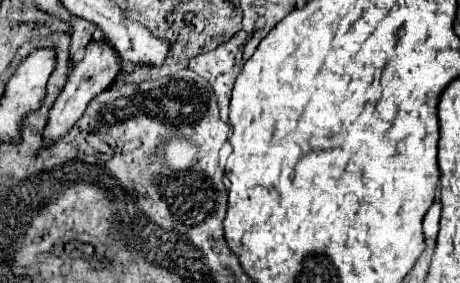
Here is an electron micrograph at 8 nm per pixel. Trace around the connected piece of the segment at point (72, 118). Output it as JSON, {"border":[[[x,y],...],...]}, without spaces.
{"border":[[[104,37],[92,41],[86,47],[84,59],[70,71],[70,77],[68,77],[64,89],[60,91],[58,99],[54,101],[54,105],[48,113],[48,123],[44,127],[44,147],[52,147],[62,135],[66,135],[72,129],[72,125],[82,117],[90,99],[96,97],[98,93],[102,93],[104,89],[108,89],[114,83],[116,75],[118,75],[118,61],[116,61],[112,45]]]}

